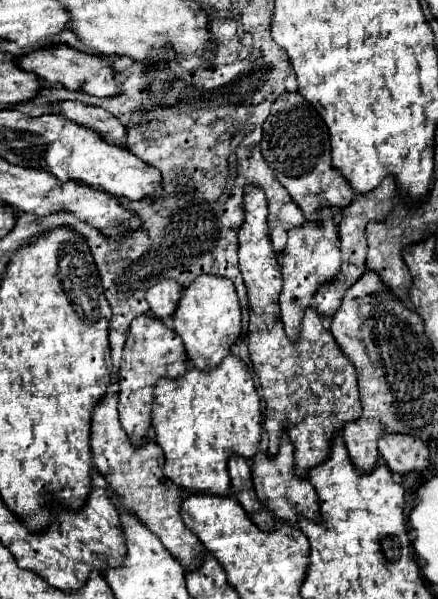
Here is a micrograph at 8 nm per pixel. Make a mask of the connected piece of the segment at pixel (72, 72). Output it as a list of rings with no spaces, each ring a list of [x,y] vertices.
[[[53,46],[53,48],[31,52],[19,58],[19,66],[23,66],[23,70],[33,72],[47,82],[63,84],[67,90],[87,92],[91,96],[117,96],[121,92],[115,82],[115,70],[113,70],[111,58],[101,58],[97,54],[85,54],[69,46]]]

